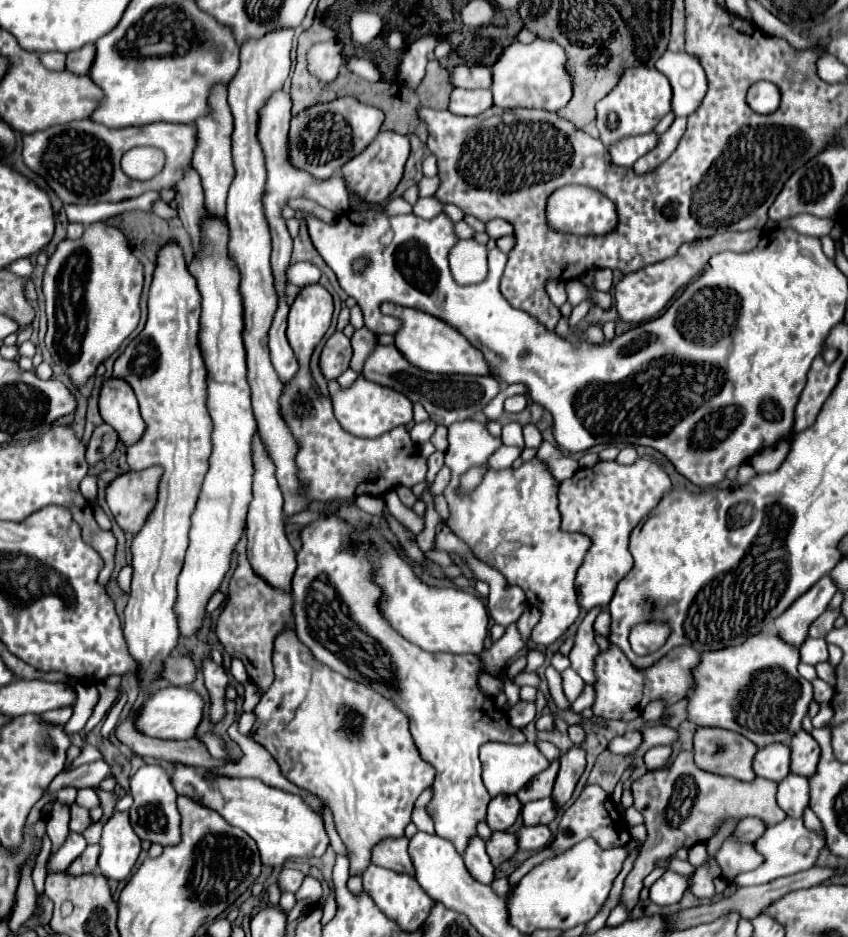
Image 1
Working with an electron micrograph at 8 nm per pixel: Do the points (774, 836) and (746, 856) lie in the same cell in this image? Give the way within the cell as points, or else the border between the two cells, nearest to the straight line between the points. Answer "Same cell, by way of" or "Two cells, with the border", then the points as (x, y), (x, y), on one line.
Two cells, with the border (734, 887), (735, 882), (733, 879), (738, 874), (754, 871), (763, 862), (763, 857), (754, 848), (754, 843)

